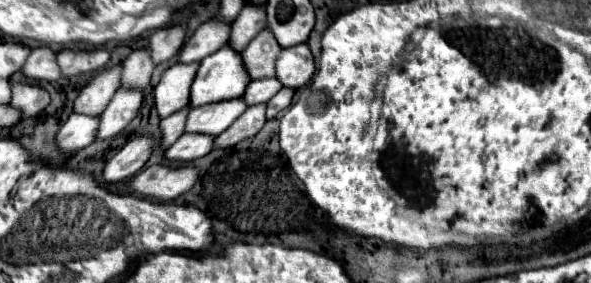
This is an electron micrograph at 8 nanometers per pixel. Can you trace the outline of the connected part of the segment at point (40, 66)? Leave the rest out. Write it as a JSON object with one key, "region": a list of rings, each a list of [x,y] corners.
{"region":[[[49,47],[33,49],[23,65],[23,75],[37,83],[55,83],[61,77],[55,53]]]}

